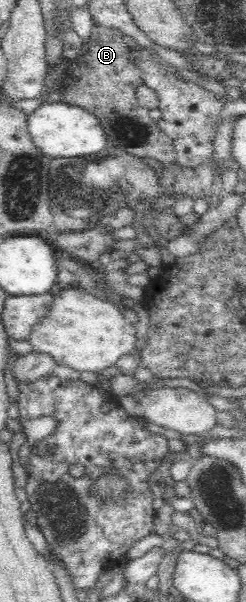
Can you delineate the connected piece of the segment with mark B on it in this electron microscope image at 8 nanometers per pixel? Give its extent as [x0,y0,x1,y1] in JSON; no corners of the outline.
[42,21,176,167]

